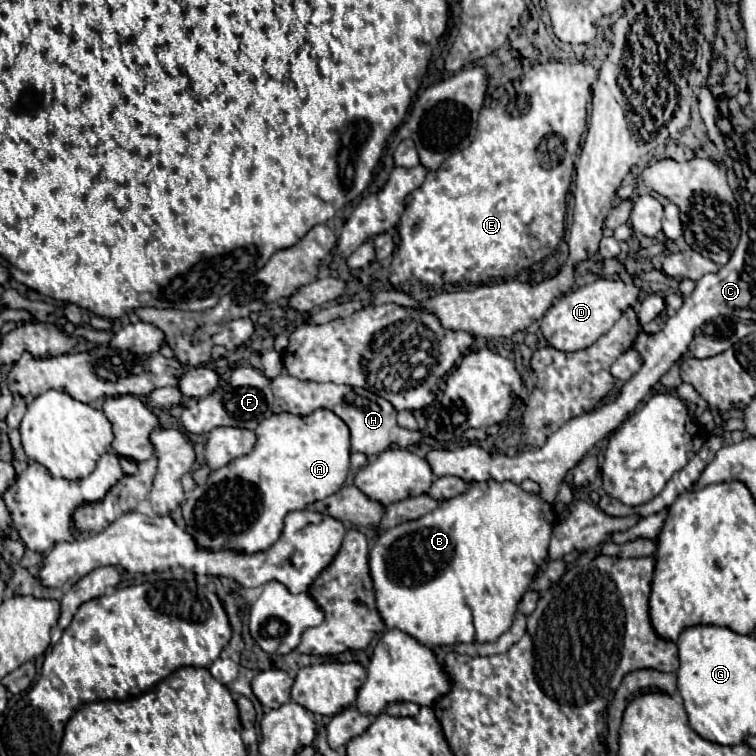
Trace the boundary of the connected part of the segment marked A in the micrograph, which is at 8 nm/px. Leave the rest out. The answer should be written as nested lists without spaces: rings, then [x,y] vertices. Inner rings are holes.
[[[316,410],[308,416],[272,414],[254,430],[258,440],[250,454],[236,458],[226,468],[212,472],[204,486],[196,486],[182,506],[184,526],[202,548],[230,548],[244,554],[254,554],[270,548],[282,534],[284,516],[294,510],[304,510],[316,500],[336,494],[350,470],[350,430],[332,410]]]

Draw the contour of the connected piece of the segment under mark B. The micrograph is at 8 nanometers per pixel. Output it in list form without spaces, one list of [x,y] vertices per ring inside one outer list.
[[[486,480],[470,482],[466,492],[442,500],[430,514],[390,528],[378,536],[368,556],[376,606],[384,624],[410,634],[424,646],[496,642],[512,626],[522,594],[546,562],[554,522],[554,508],[538,494],[524,492],[514,482]]]

